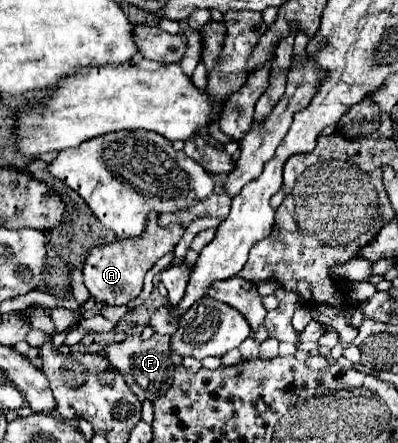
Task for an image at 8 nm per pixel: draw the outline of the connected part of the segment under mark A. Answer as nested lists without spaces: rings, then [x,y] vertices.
[[[157,215],[147,217],[147,227],[143,229],[143,235],[131,237],[131,239],[117,239],[107,245],[99,245],[89,251],[85,265],[83,265],[83,281],[89,289],[91,299],[105,305],[127,305],[131,299],[135,299],[141,293],[143,287],[143,275],[169,251],[175,249],[179,239],[183,237],[185,227],[171,223],[167,227],[157,225]]]

